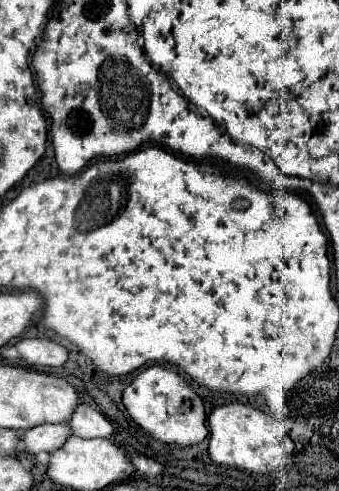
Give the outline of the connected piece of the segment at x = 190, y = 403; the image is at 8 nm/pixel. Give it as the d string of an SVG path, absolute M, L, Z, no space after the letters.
M154 364L144 368L124 390L122 402L132 420L160 442L192 446L208 436L206 412L200 396L180 374L176 374L166 366Z

